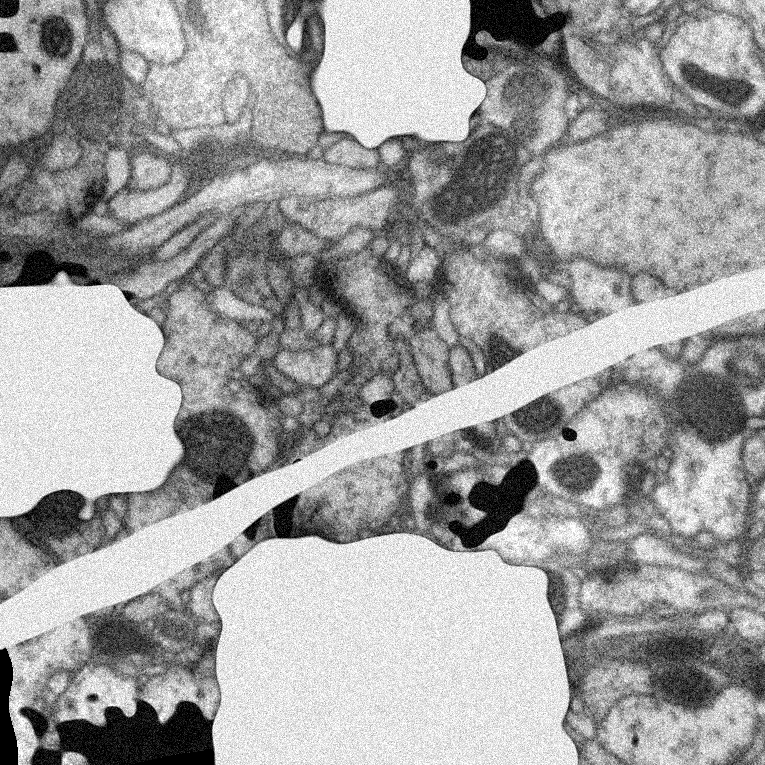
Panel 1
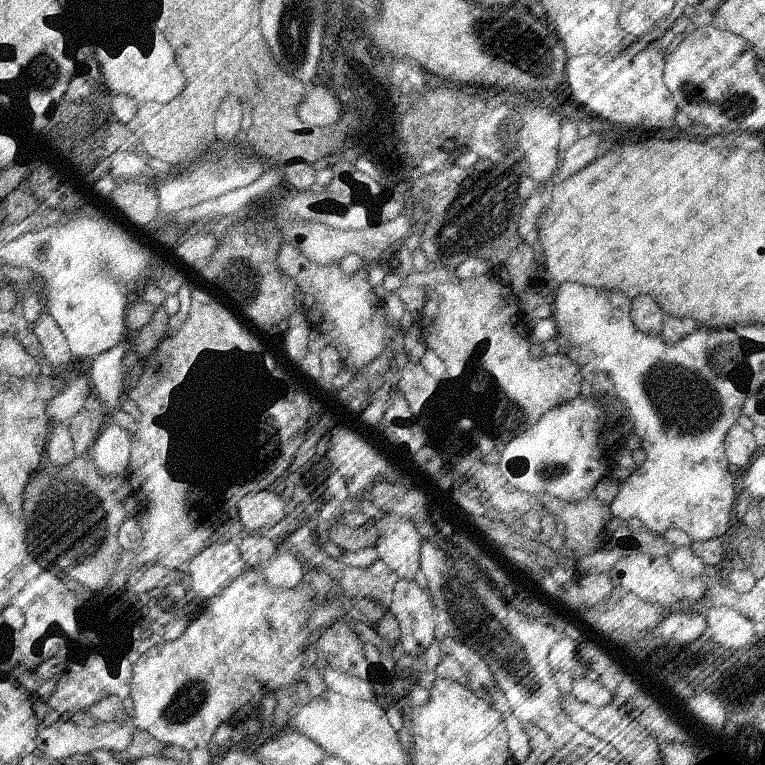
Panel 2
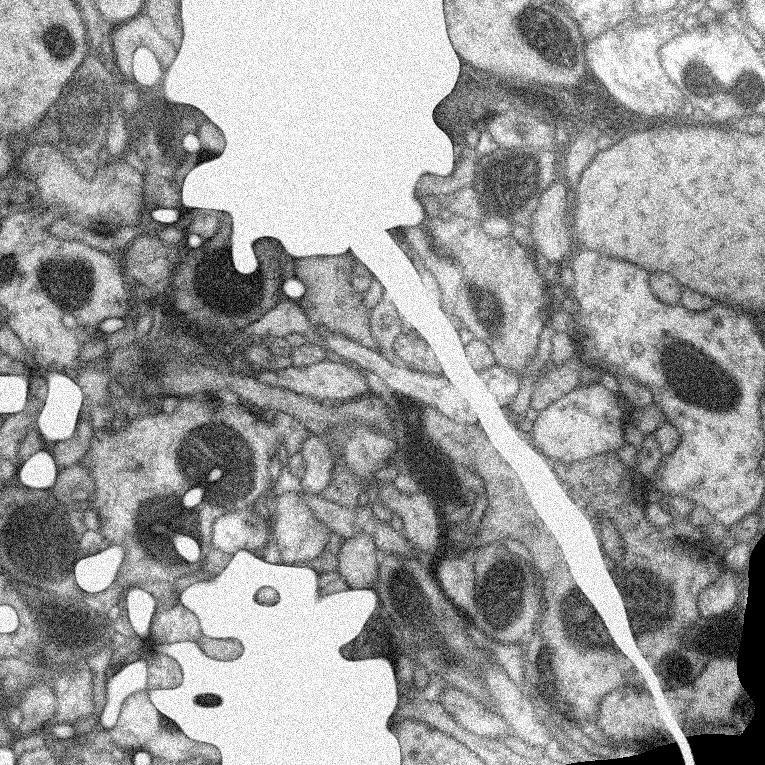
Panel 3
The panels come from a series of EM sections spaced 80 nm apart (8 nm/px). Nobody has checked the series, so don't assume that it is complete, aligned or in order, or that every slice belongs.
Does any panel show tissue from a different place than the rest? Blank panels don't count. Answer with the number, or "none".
none

